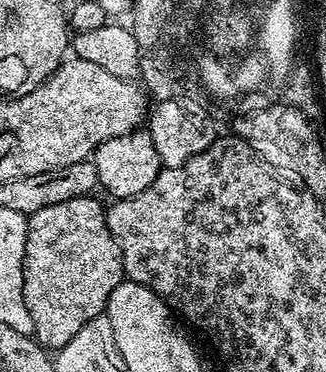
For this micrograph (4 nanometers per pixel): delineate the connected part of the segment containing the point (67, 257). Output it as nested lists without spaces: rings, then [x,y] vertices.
[[[77,195],[73,199],[57,201],[57,205],[45,205],[45,209],[37,209],[28,218],[23,255],[23,296],[29,317],[33,317],[33,338],[48,352],[54,353],[69,345],[69,340],[81,330],[81,325],[104,314],[109,293],[123,278],[123,252],[107,228],[104,204],[99,204],[95,197]]]

